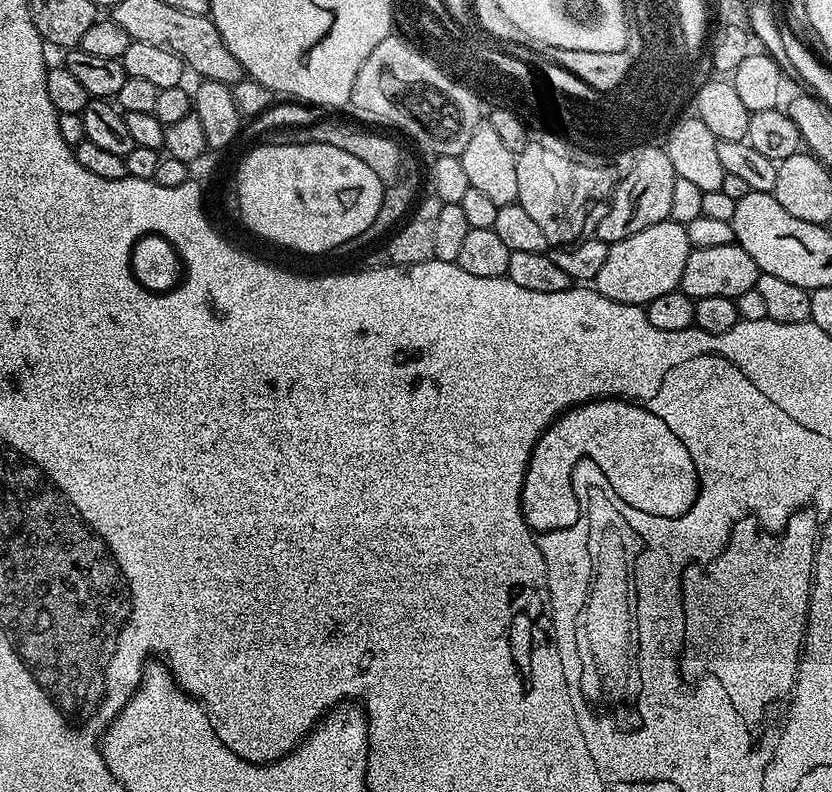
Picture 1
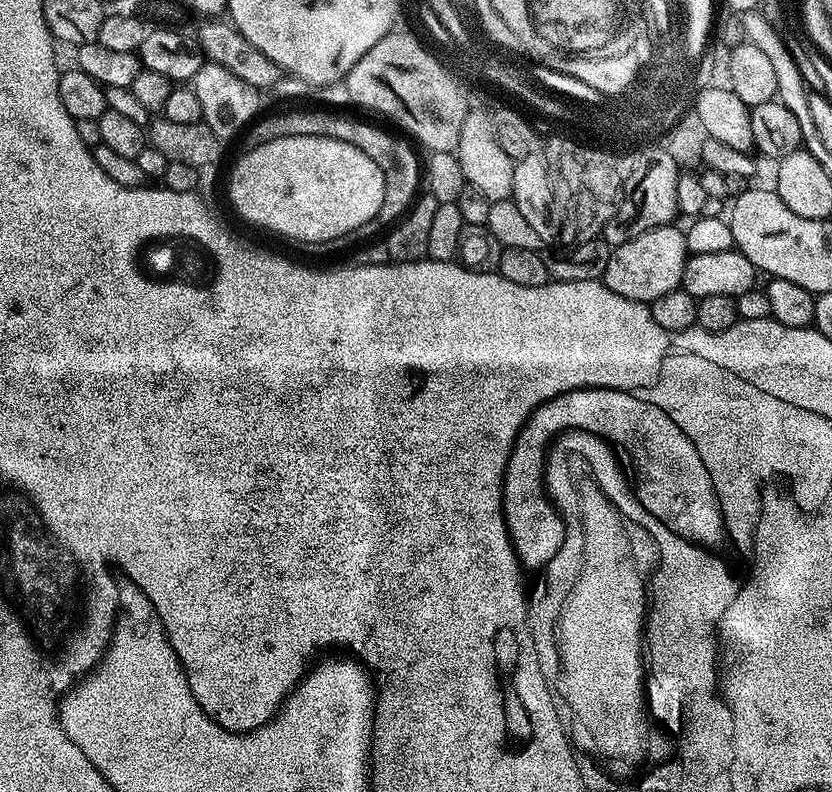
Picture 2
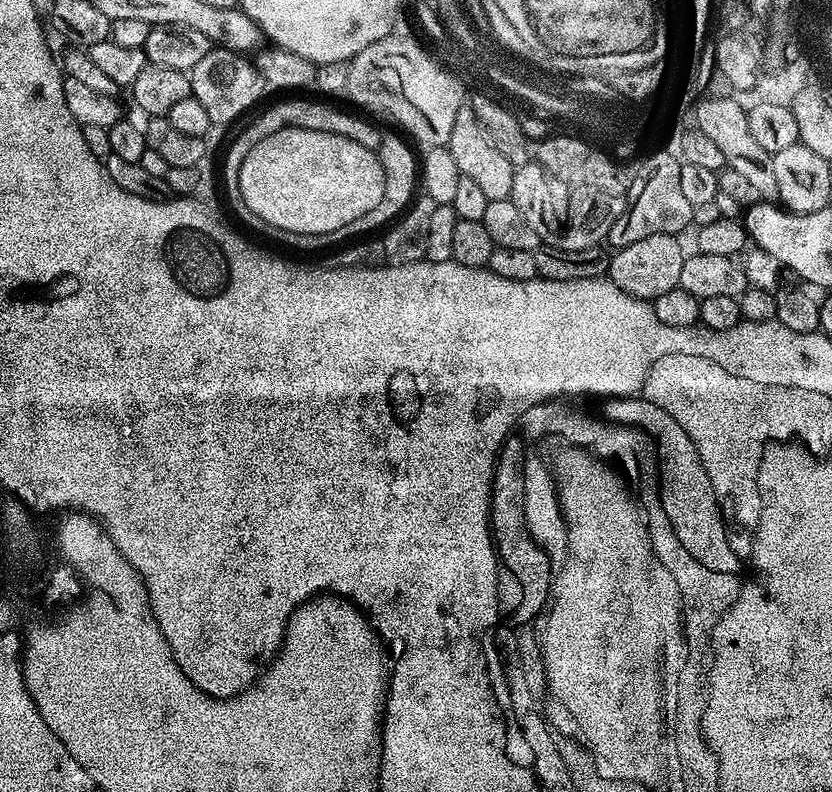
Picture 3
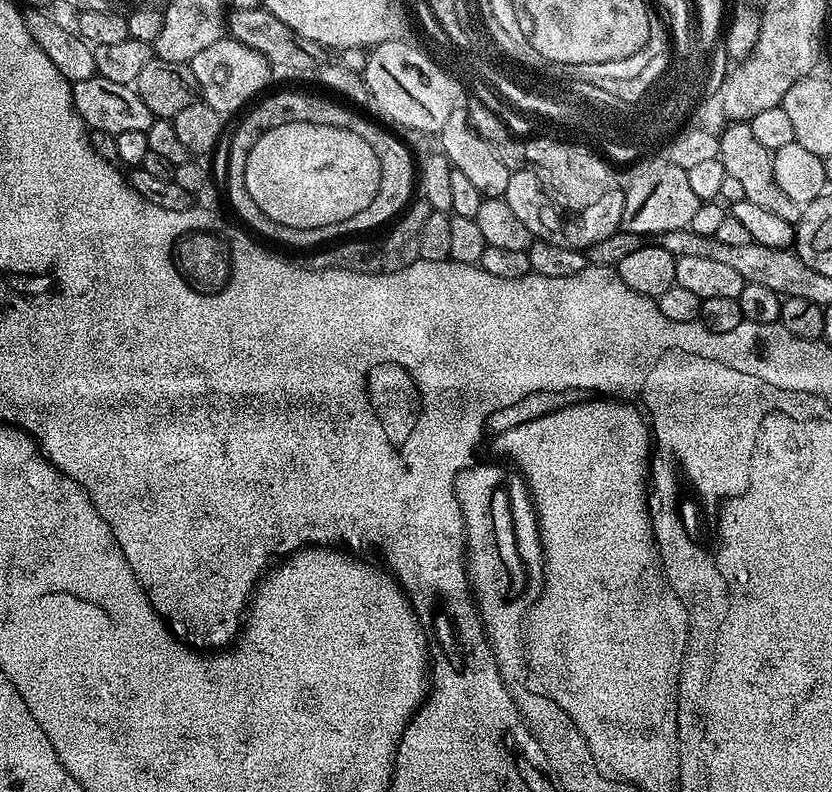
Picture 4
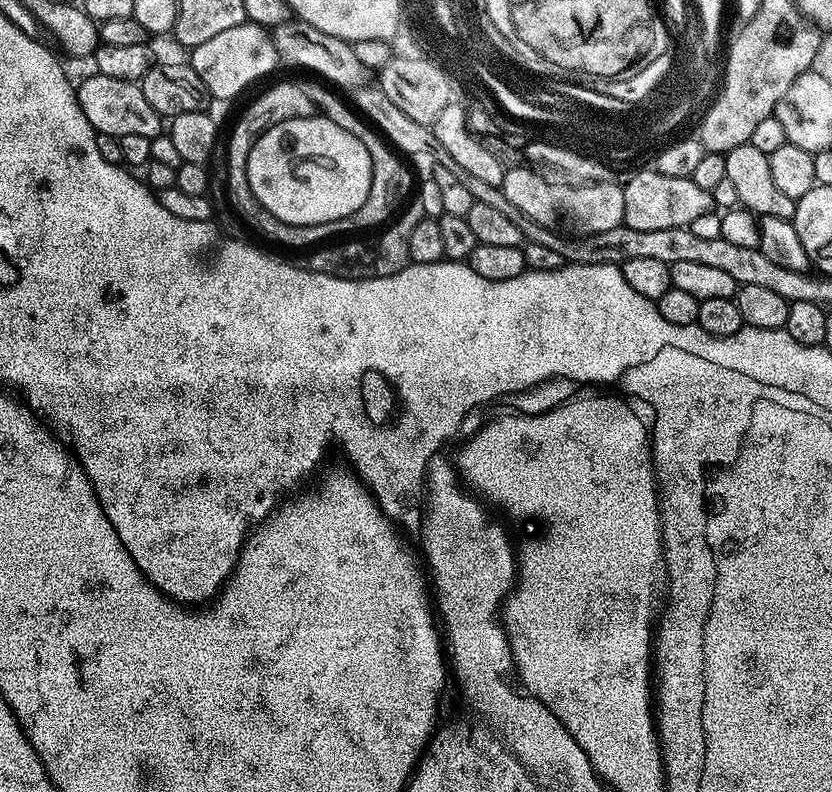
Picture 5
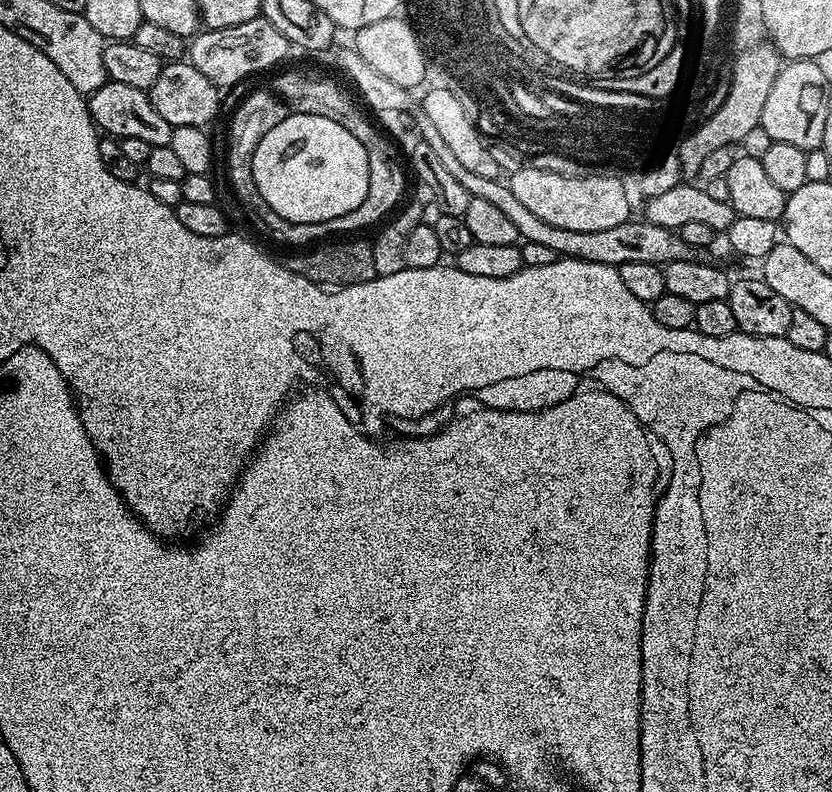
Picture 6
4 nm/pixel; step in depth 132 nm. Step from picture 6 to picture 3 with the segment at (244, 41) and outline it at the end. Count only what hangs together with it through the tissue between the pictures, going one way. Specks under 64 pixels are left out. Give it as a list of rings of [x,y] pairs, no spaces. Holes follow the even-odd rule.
[[[213,46],[194,66],[190,73],[192,77],[192,95],[210,114],[213,125],[228,124],[236,120],[247,108],[252,108],[260,100],[260,95],[266,92],[264,79],[260,77],[255,63],[247,55],[239,52],[232,52],[228,48]]]

